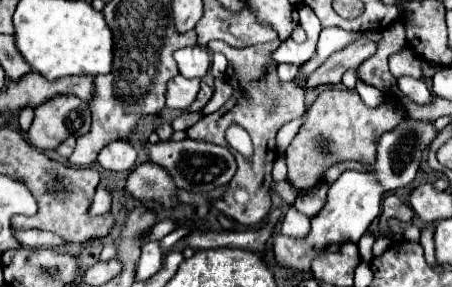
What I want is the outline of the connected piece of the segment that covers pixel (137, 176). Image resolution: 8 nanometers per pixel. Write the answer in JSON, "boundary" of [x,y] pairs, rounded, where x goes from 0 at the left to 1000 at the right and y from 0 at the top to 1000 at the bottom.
{"boundary":[[[319,568],[301,582],[283,631],[279,631],[283,672],[292,672],[301,693],[341,693],[354,700],[363,721],[385,721],[385,679],[389,652],[376,610],[358,596],[358,582],[341,582],[341,568]]]}

